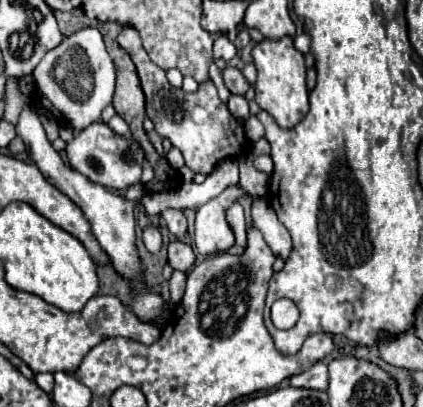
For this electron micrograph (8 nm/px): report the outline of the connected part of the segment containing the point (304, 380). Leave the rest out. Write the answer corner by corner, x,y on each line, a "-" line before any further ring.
316,362
306,372
292,376
290,386
294,388
314,388
314,390
326,390
328,388
328,368
324,362

